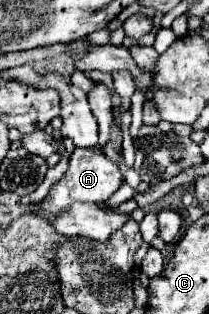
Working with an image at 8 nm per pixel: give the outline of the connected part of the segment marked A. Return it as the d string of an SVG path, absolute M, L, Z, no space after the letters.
M76 149L72 153L72 161L68 165L68 171L64 177L50 189L50 193L40 201L40 217L44 217L48 223L58 217L58 213L66 211L72 203L104 203L120 185L122 185L122 173L116 163L108 161L104 153L94 153L88 149Z

